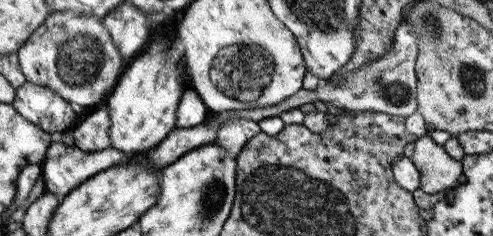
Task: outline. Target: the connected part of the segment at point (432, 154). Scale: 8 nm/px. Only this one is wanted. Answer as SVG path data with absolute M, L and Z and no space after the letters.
M430 133L422 135L414 142L414 153L412 162L419 171L419 188L424 193L435 194L444 191L458 184L458 178L463 174L462 161L454 160L446 151L443 145L436 144L430 137Z

